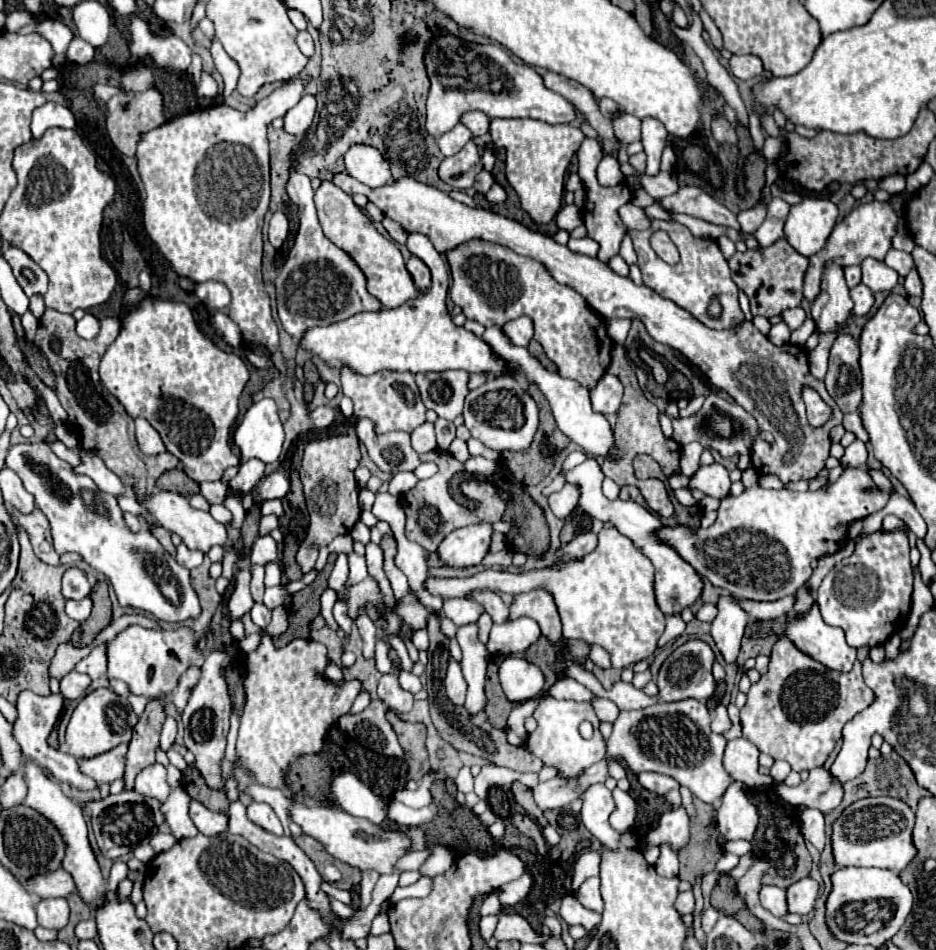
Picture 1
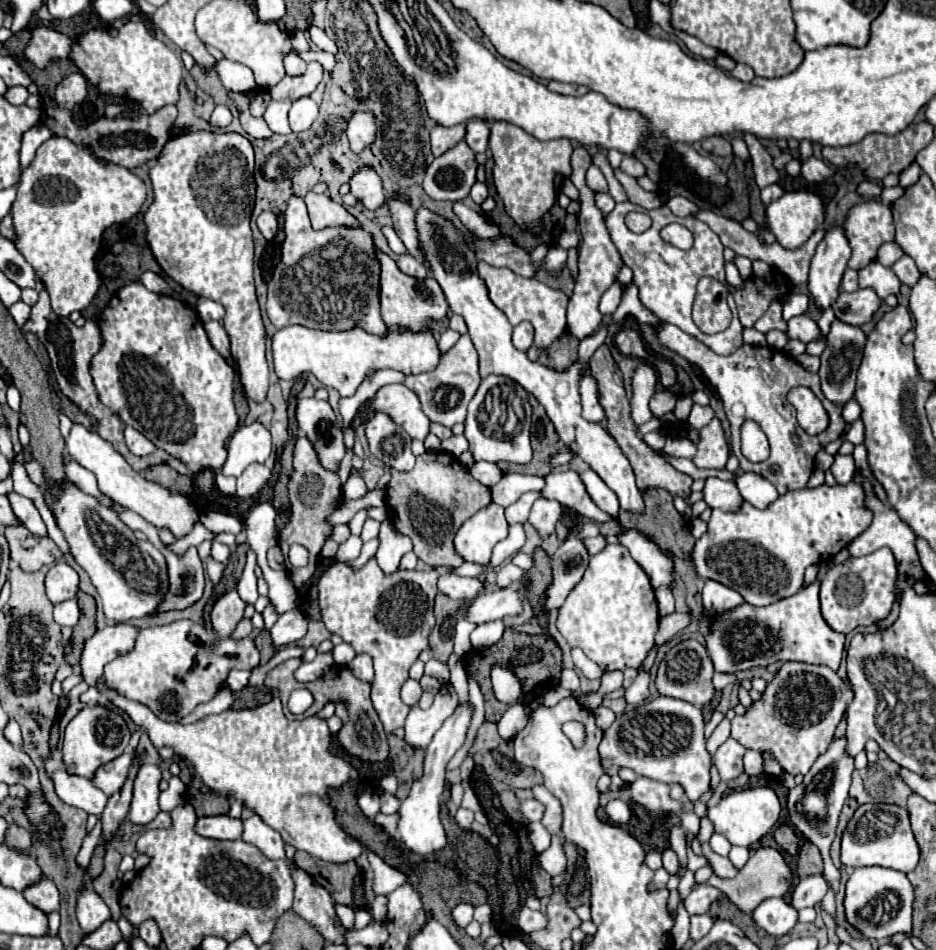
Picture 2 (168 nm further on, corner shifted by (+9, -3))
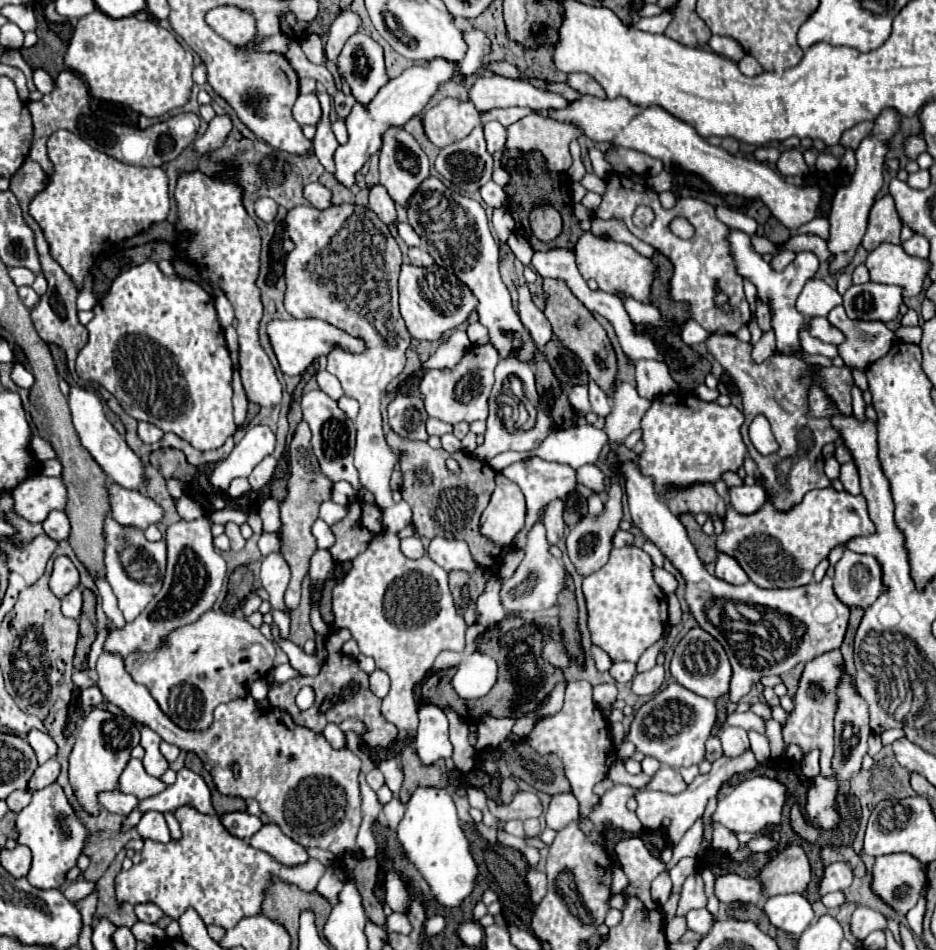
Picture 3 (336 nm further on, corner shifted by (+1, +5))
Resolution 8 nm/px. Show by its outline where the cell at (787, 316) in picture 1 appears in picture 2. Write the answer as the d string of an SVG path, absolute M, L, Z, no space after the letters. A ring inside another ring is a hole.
M800 315L800 317L792 317L788 321L788 337L798 339L802 343L812 343L812 341L822 339L822 331L814 319Z

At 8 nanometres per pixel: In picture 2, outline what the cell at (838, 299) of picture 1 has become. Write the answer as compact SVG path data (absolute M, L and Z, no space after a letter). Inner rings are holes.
M840 225L830 227L812 257L808 289L818 307L830 307L838 297L838 287L850 259L850 245Z

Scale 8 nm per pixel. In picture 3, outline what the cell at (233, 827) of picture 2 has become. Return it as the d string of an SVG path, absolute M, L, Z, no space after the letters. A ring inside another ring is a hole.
M236 811L236 813L226 813L220 817L224 829L234 835L234 837L240 837L240 839L250 839L260 827L262 827L262 821L260 817L254 817L254 815L248 815L246 811Z

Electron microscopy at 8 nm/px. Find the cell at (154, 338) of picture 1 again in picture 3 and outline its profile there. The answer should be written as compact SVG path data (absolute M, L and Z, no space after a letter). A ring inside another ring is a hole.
M146 261L112 281L106 299L96 303L94 319L86 327L90 341L76 359L76 373L110 391L130 417L152 423L164 433L176 433L200 451L222 447L238 431L232 417L230 353L214 313L214 301L198 283L176 275L164 277L154 261Z

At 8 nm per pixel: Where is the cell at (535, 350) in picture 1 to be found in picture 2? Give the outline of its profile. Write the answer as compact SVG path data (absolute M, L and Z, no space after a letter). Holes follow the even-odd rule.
M565 333L556 340L548 353L542 353L540 349L532 346L528 349L528 357L536 363L557 371L568 369L578 357L579 340L570 333Z

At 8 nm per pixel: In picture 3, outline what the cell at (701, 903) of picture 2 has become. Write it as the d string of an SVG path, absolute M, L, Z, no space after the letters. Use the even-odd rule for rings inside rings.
M728 873L720 875L714 883L714 895L720 903L758 903L762 901L762 889L758 881L744 879L740 875Z

